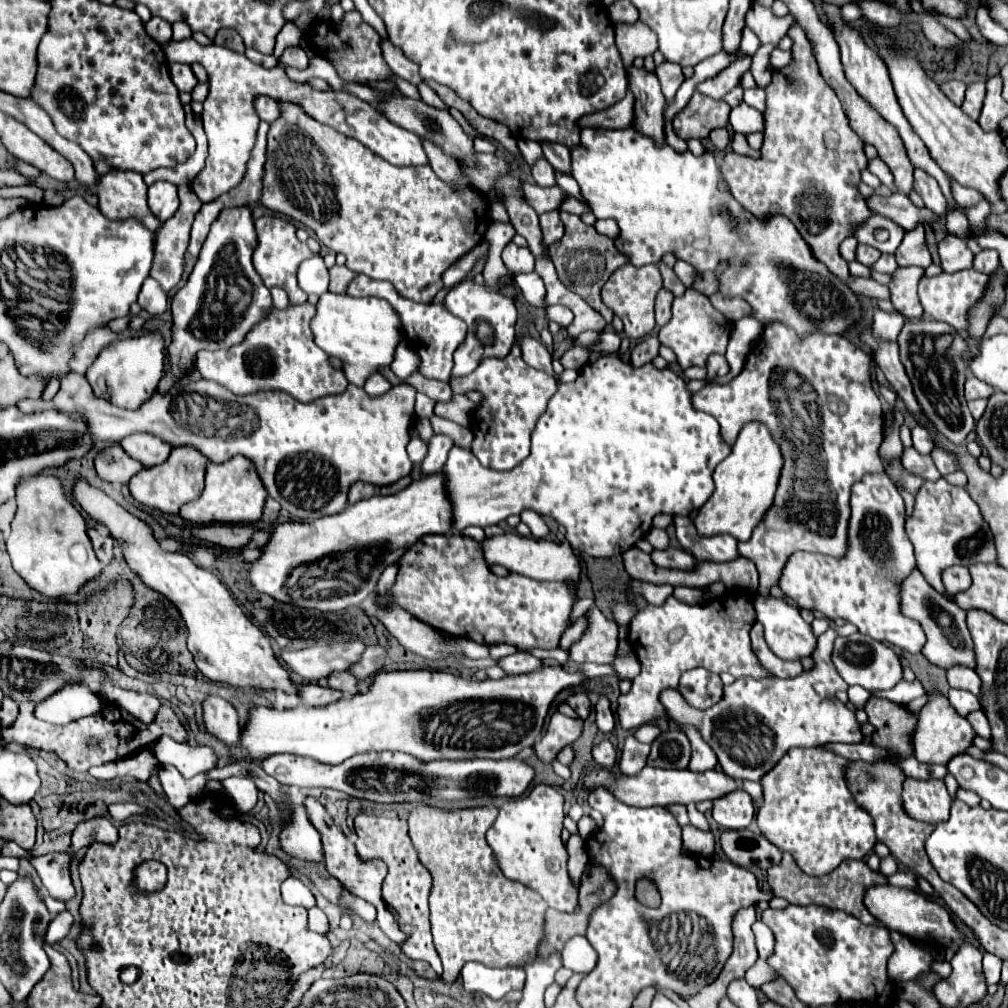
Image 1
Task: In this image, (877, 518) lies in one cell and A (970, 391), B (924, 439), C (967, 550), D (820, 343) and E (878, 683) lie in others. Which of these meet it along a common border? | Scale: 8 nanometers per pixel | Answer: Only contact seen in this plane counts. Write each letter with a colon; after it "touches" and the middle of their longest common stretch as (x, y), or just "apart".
A: apart
B: apart
C: touches (910, 542)
D: touches (846, 533)
E: touches (877, 640)

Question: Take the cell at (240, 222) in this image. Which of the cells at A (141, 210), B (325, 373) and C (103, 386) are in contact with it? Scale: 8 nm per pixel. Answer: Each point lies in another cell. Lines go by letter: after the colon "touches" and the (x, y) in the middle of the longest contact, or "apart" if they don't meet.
A: apart
B: touches (232, 345)
C: touches (159, 380)

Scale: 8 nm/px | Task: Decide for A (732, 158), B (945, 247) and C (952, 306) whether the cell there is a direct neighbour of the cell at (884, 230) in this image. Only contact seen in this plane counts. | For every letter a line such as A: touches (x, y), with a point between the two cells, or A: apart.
A: touches (862, 223)
B: apart
C: apart

